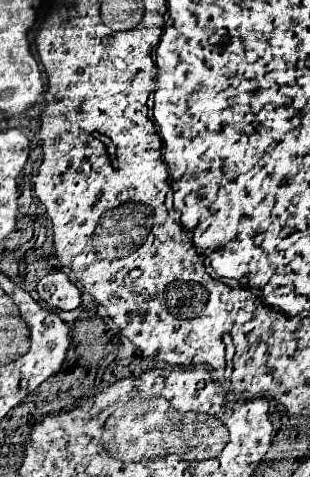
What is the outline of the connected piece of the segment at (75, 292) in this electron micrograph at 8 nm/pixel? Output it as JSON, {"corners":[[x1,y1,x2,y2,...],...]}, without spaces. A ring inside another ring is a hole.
{"corners":[[62,272,44,276,38,282,38,294,48,306,58,310,74,310,82,302,78,286]]}

